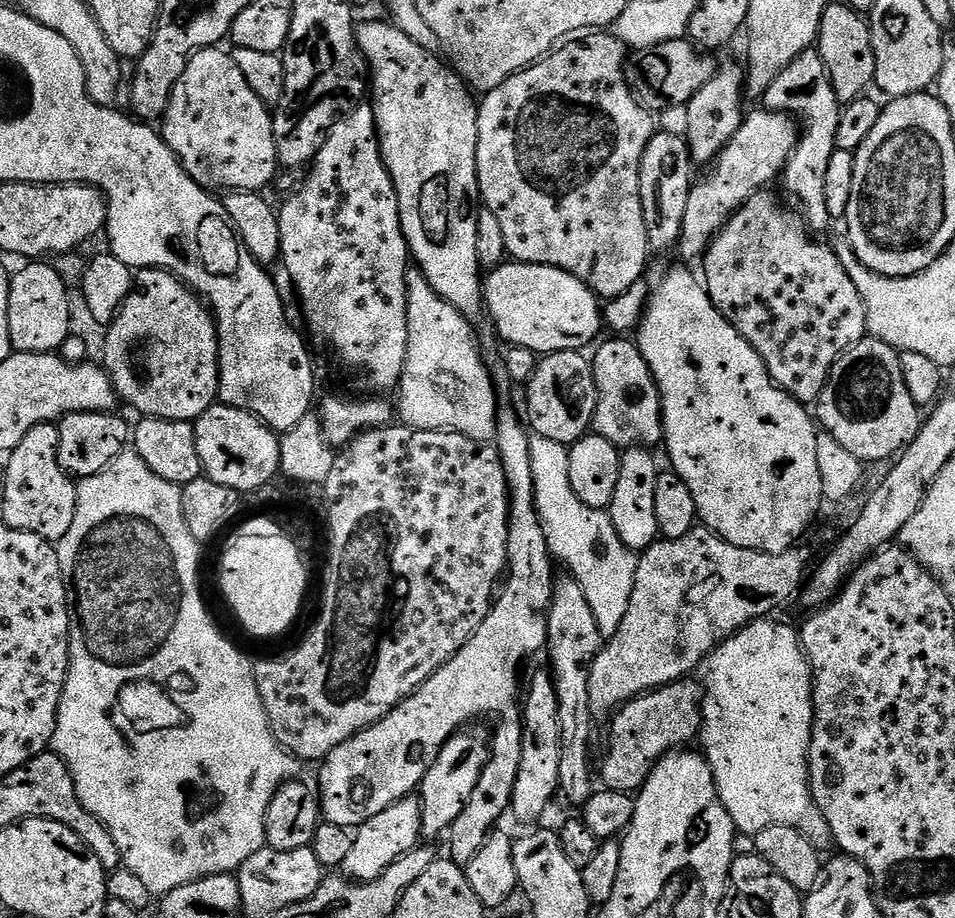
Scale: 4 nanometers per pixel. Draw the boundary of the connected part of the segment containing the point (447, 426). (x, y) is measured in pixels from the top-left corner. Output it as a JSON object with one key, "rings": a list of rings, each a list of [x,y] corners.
{"rings":[[[412,270],[408,273],[408,349],[406,350],[406,362],[404,363],[404,373],[398,385],[400,392],[400,408],[398,404],[398,416],[409,428],[418,430],[438,430],[439,432],[464,432],[475,440],[487,441],[490,434],[496,431],[496,410],[498,407],[498,397],[496,386],[492,378],[489,365],[484,365],[484,356],[480,353],[480,348],[476,345],[476,336],[472,333],[473,321],[468,320],[450,302],[446,302],[433,290],[430,282],[419,270]]]}

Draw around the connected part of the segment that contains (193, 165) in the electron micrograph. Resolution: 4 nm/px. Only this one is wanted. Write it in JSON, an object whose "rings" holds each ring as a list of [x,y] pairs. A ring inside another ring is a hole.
{"rings":[[[223,47],[202,48],[198,52],[193,52],[188,58],[188,65],[182,70],[182,78],[178,78],[178,82],[174,86],[172,96],[168,99],[168,108],[164,111],[162,117],[162,135],[166,143],[170,146],[170,150],[174,150],[174,154],[180,160],[180,164],[191,176],[194,182],[198,182],[203,188],[209,190],[217,190],[216,188],[224,188],[223,190],[235,190],[238,192],[260,192],[271,182],[276,176],[276,168],[278,169],[278,161],[276,158],[276,143],[274,142],[274,126],[272,125],[273,113],[270,111],[269,105],[262,102],[262,98],[258,98],[258,94],[254,94],[254,90],[250,90],[250,86],[246,82],[246,78],[242,78],[242,70],[238,70],[238,66],[232,61],[231,55]]]}

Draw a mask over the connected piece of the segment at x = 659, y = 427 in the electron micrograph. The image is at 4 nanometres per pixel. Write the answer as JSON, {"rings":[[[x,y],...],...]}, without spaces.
{"rings":[[[628,338],[612,339],[616,340],[606,341],[591,357],[598,390],[591,431],[621,450],[659,445],[664,438],[664,415],[654,374],[637,344]]]}

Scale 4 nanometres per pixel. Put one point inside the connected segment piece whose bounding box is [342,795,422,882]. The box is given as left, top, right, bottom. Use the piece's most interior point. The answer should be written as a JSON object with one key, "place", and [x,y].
{"place":[380,841]}

